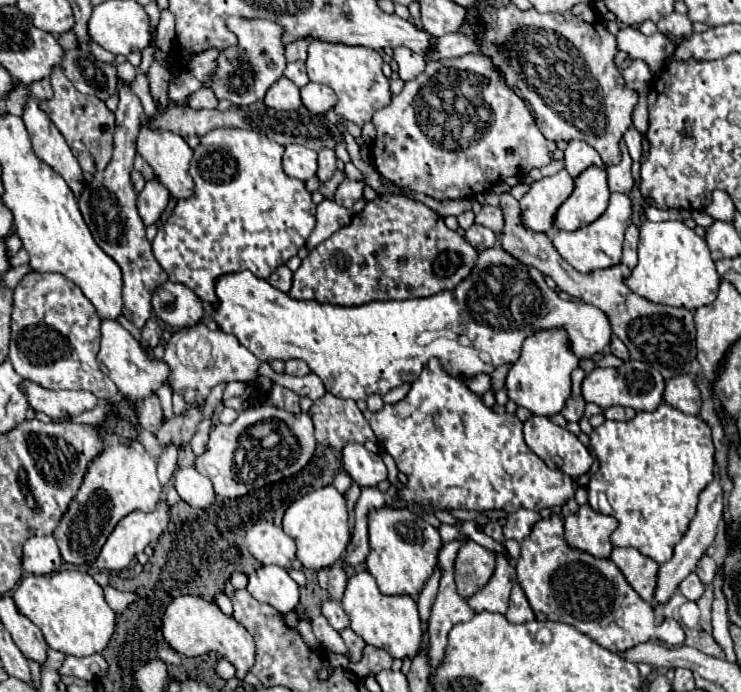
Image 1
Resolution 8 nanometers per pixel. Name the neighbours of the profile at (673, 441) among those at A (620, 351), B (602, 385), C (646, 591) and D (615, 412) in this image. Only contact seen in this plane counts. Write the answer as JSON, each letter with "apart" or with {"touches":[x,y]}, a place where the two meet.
{"A":"apart","B":{"touches":[650,411]},"C":{"touches":[639,551]},"D":{"touches":[622,420]}}

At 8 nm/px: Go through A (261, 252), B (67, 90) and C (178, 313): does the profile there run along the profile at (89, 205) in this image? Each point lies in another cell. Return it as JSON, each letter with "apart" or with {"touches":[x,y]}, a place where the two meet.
{"A":{"touches":[159,263]},"B":{"touches":[112,146]},"C":{"touches":[152,294]}}

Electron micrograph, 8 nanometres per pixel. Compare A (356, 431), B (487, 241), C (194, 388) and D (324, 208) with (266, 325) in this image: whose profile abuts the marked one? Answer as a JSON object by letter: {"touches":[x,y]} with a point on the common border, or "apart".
{"A":{"touches":[340,397]},"B":{"touches":[488,247]},"C":{"touches":[241,343]},"D":"apart"}

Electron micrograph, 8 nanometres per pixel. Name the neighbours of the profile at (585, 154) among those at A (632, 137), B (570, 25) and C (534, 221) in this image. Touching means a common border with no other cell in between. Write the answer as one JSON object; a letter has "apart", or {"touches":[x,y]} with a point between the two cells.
{"A":"apart","B":{"touches":[591,147]},"C":{"touches":[568,173]}}

